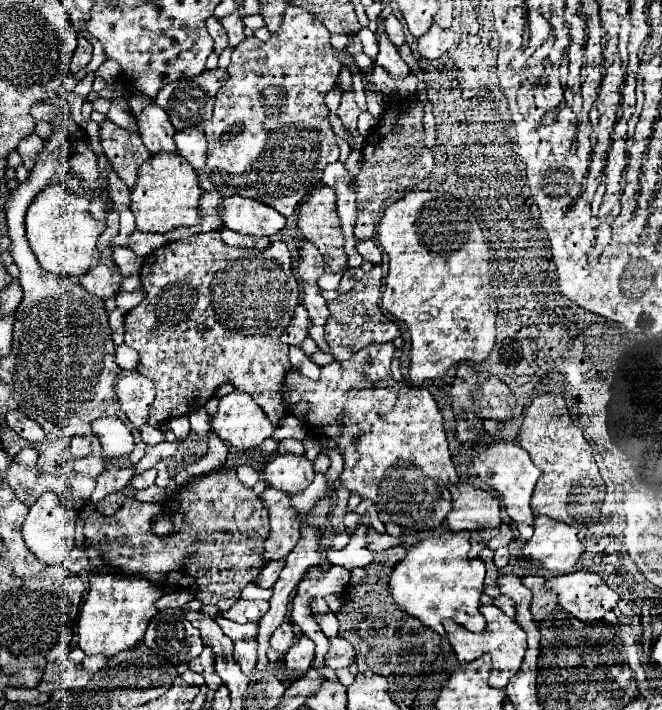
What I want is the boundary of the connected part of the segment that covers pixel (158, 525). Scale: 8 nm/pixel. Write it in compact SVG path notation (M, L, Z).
M160 515L160 517L152 523L152 533L158 535L158 537L172 535L172 533L174 533L174 525L172 525L172 521L170 521L166 515Z

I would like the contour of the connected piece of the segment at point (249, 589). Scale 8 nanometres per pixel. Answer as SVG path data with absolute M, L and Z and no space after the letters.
M250 583L242 590L240 598L244 600L269 601L272 593L272 588L265 590L254 585L254 583Z

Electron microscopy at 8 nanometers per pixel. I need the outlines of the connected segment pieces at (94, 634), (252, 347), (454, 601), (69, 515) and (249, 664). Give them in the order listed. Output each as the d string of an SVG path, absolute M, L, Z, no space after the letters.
M108 565L92 569L88 577L90 587L78 621L78 647L86 655L116 655L124 649L132 649L138 641L142 641L148 621L158 611L154 605L164 595L162 587L142 577L124 575Z
M210 231L210 233L198 233L174 243L166 243L160 249L152 251L142 265L140 271L140 279L142 279L142 287L146 291L146 299L134 307L132 311L128 311L128 317L124 319L124 343L130 345L132 349L136 349L140 353L140 363L136 367L136 371L144 377L148 377L154 387L156 387L156 399L150 405L150 413L148 413L148 425L160 425L164 421L170 421L174 417L180 415L190 415L192 411L204 407L204 403L208 399L214 397L216 389L222 383L232 383L238 391L246 391L248 395L252 395L252 399L258 403L258 407L268 415L268 419L272 421L272 425L278 425L278 421L286 415L286 403L284 403L284 379L288 375L288 371L292 369L290 359L288 359L288 345L282 345L280 341L280 333L284 331L284 327L288 325L288 321L292 319L292 313L296 309L296 305L300 303L300 285L294 277L292 271L292 257L290 251L286 247L286 243L276 241L270 243L266 249L242 249L242 247L230 247L224 245L224 241L220 239L218 231Z
M464 531L444 533L440 537L428 537L428 539L416 541L416 545L406 551L406 557L398 565L394 565L392 573L388 575L388 591L394 597L394 603L398 605L398 609L410 617L420 619L438 635L446 635L442 625L444 619L452 619L472 633L482 633L486 629L486 621L480 615L478 605L484 589L484 561L478 557L470 559L468 551L470 551L470 537Z
M48 491L38 497L38 501L30 507L26 521L22 525L22 537L28 545L28 549L46 565L60 565L68 559L72 547L74 547L74 529L76 529L78 513L70 511L60 505L58 495Z
M234 641L234 659L244 675L250 675L256 667L256 641Z

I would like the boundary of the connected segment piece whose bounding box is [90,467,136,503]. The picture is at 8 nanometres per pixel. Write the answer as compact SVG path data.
M106 467L98 477L98 483L96 483L96 489L94 489L90 501L98 503L106 495L124 489L134 475L136 475L134 467Z

